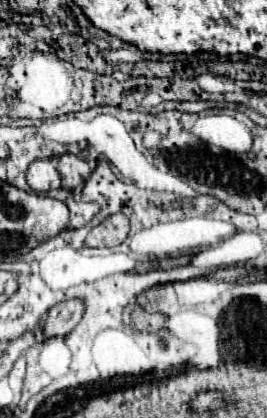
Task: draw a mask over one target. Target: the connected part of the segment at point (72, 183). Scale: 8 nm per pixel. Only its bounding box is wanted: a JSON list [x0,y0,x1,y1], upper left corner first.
[58,154,90,190]

